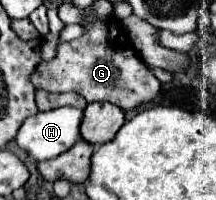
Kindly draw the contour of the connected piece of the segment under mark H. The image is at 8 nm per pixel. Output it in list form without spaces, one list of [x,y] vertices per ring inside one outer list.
[[[72,106],[38,112],[36,116],[24,120],[16,142],[34,160],[56,158],[80,140],[82,116],[84,112]]]

